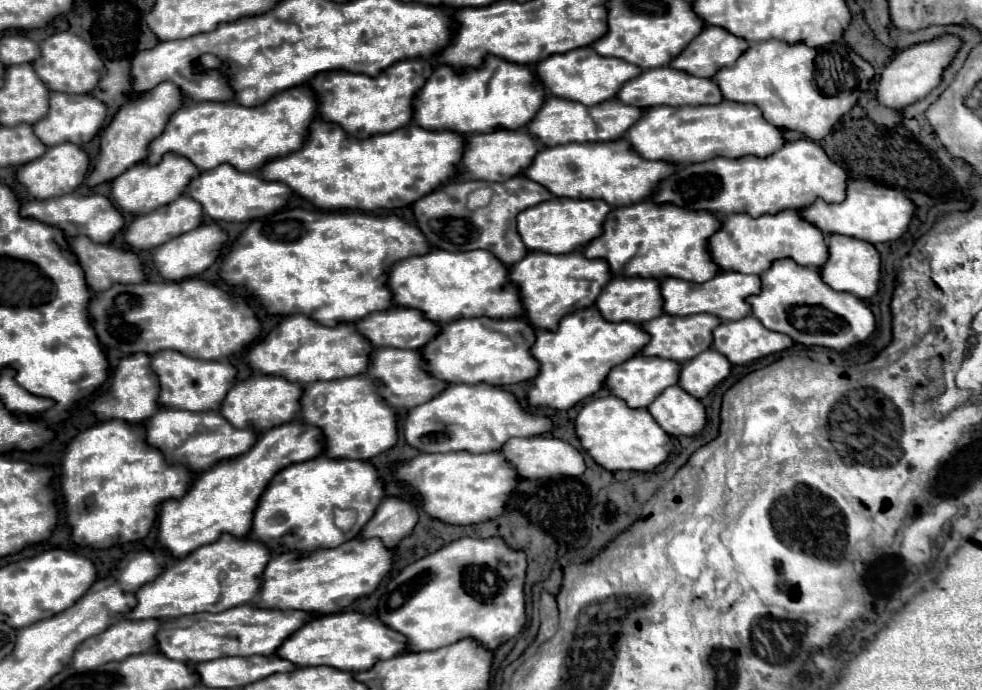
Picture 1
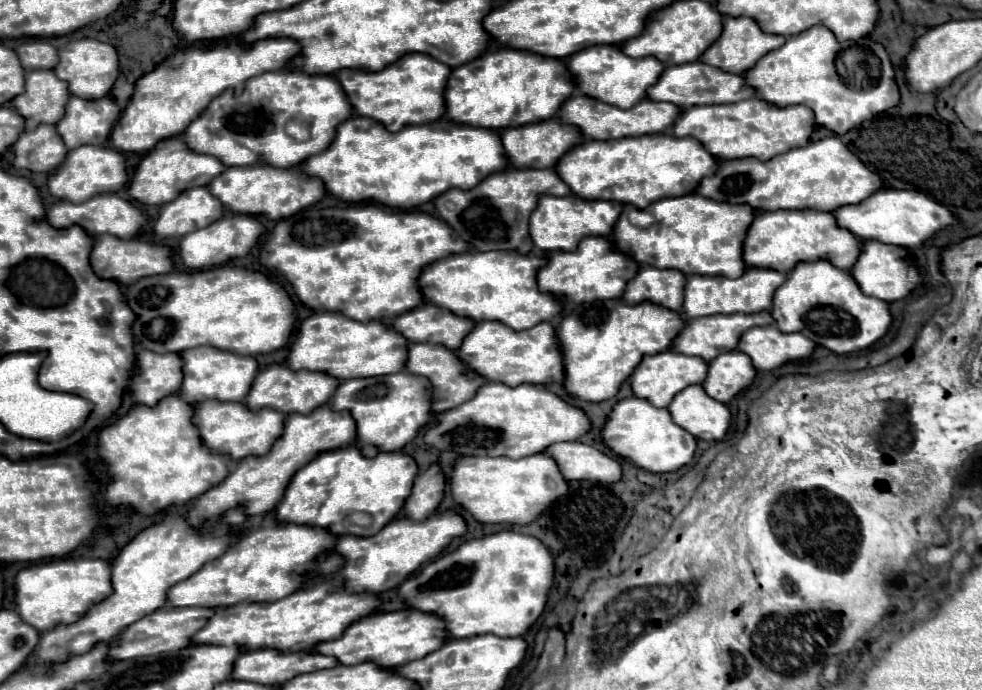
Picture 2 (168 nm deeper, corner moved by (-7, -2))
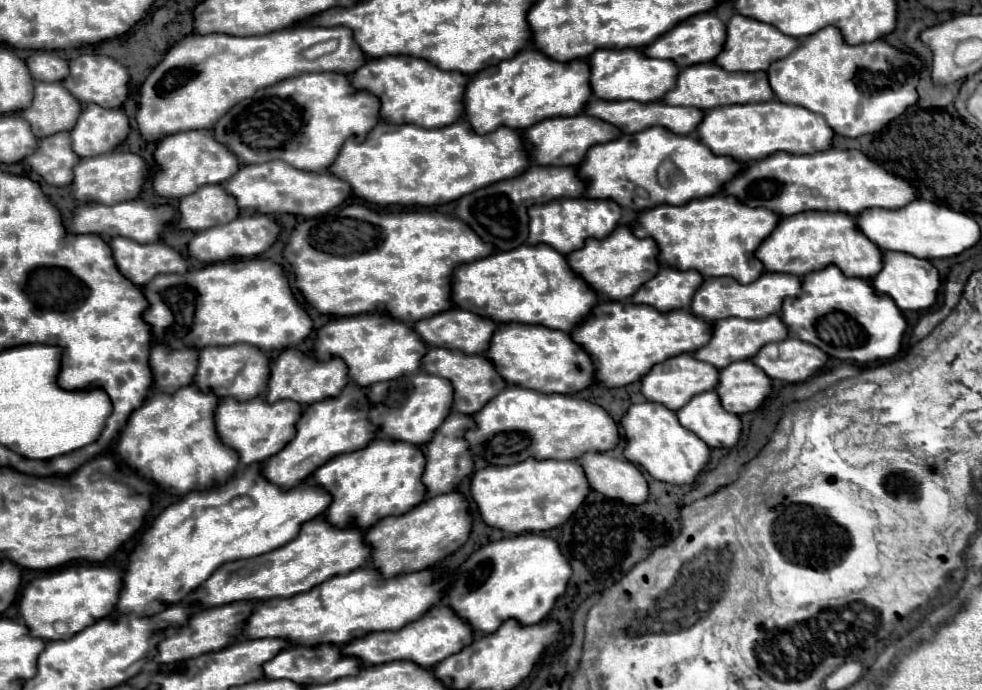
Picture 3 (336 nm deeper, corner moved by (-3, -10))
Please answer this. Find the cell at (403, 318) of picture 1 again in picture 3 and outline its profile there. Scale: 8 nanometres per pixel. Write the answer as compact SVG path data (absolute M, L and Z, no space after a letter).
M451 308L447 312L439 312L431 318L419 320L415 324L417 334L431 346L439 346L439 348L453 348L453 350L463 350L465 354L485 354L489 344L491 344L491 336L497 328L497 322L485 316L479 316L475 312L469 310L461 310L461 308Z

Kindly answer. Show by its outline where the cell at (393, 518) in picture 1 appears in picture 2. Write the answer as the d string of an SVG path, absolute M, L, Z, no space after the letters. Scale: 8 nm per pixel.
M433 464L427 472L417 476L411 496L405 500L399 516L415 522L429 518L443 498L443 488L445 488L445 478L439 466Z

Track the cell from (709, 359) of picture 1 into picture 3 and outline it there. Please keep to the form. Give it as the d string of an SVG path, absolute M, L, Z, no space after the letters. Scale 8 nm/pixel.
M751 360L733 362L721 370L717 394L733 414L755 412L771 394L771 378L759 366L751 366Z

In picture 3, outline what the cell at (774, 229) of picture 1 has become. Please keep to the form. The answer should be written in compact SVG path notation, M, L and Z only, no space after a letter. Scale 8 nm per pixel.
M801 212L795 216L781 218L771 236L759 246L757 258L765 264L765 270L787 272L795 276L805 276L827 266L839 266L845 276L875 278L879 266L883 266L883 252L875 246L855 224L851 214L839 212Z

